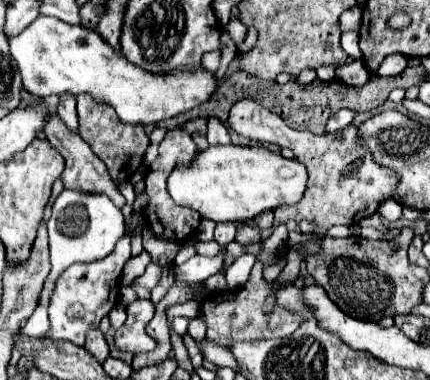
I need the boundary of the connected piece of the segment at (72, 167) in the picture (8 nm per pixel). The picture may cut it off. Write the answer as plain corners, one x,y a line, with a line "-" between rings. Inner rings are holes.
54,115
54,117
48,121
48,125
46,125
46,129
44,129
44,135
46,135
46,139
50,141
50,145
56,147
56,151
58,151
58,153
64,157
64,161
66,161
66,169
64,169
64,173
62,173
64,187
68,187
68,189
80,189
80,191
88,191
88,193
104,193
104,195
108,195
108,197
112,199
112,203
114,203
116,207
122,207
122,205
126,203
126,199
124,199
122,193
118,191
116,183
110,179
104,161
92,153
92,149
88,147
88,143
86,143
78,133
68,131
68,129
60,123
60,117
58,117
58,115

